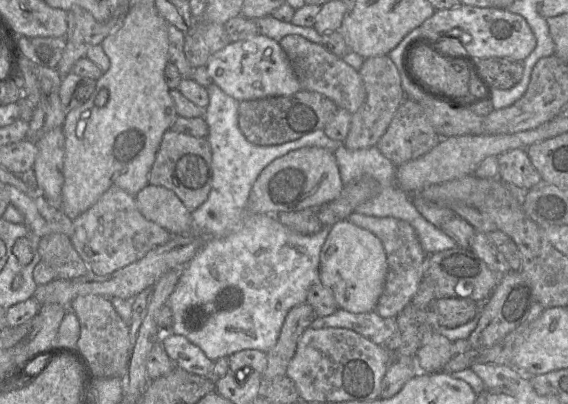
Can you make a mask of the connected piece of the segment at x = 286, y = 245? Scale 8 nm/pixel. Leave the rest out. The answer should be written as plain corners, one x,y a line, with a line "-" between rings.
214,82
211,83
206,88
206,90
209,95
209,104
204,110
204,119
209,127
209,134
207,136
207,139
212,151
212,188
210,190
207,200
198,209
191,213
193,234
201,235
205,239
205,244
202,249
194,256
194,258
181,269
181,275
175,286
175,289
167,300
167,304
172,310
173,324
169,331
163,332
172,332
174,334
186,337
191,343
198,346
210,360
216,361
221,357
229,357
230,355
245,349
256,349
267,353
275,346
287,313
294,306
305,303
310,287
313,284
320,282
320,251
332,226
325,225
318,233
313,235
302,235
282,224
278,219
278,214
251,213
247,209
247,201
258,176
260,175
262,170
272,161
286,155
290,151
297,150
303,147
320,147
334,153
334,151
341,144
343,144
343,142
330,139
325,134
324,130
316,130
304,135
297,140
279,145
259,146
252,144
245,138
238,125
239,101
227,95

